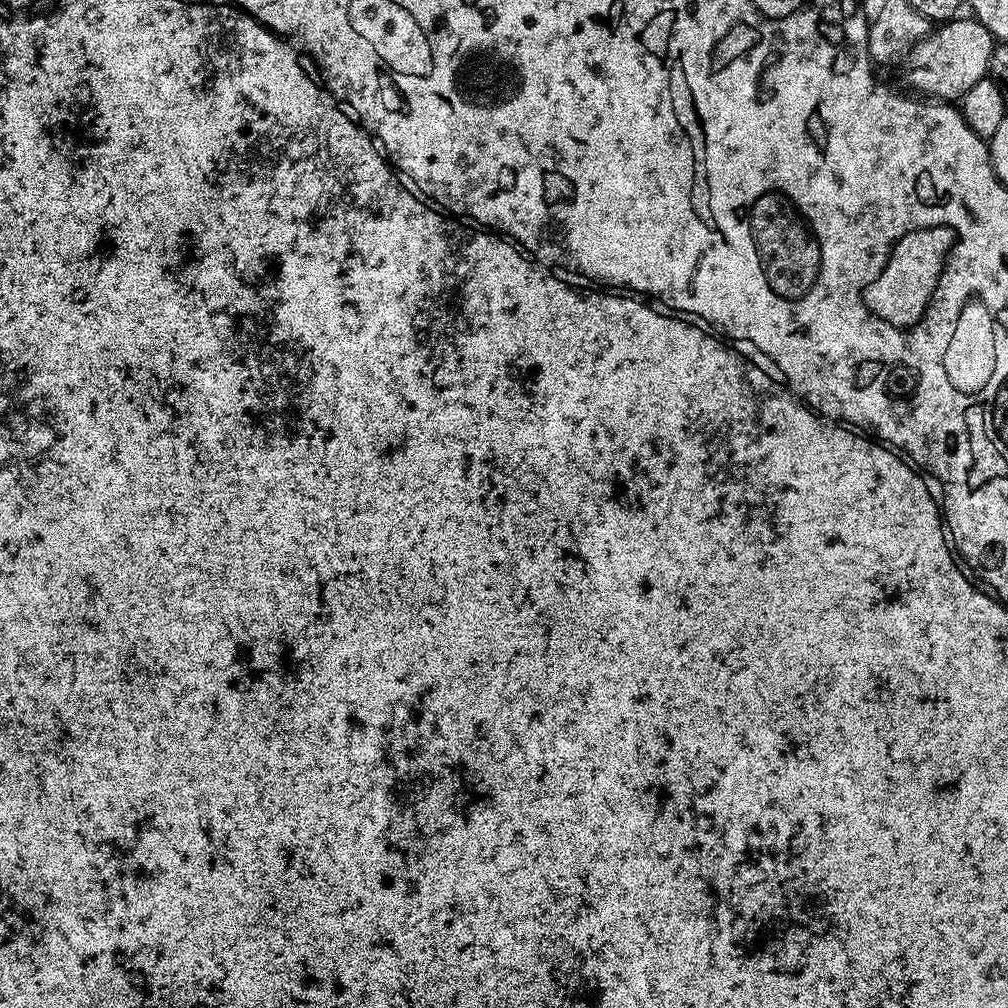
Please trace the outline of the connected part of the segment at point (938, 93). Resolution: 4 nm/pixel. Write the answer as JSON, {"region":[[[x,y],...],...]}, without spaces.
{"region":[[[953,18],[941,23],[939,27],[928,33],[927,38],[915,44],[908,51],[902,67],[904,67],[904,80],[909,84],[907,87],[913,93],[941,102],[956,102],[966,94],[966,90],[970,90],[970,86],[974,86],[974,82],[985,79],[989,75],[988,67],[994,47],[994,38],[990,34],[990,30],[986,30],[986,26],[982,26],[975,18],[960,19]]]}

